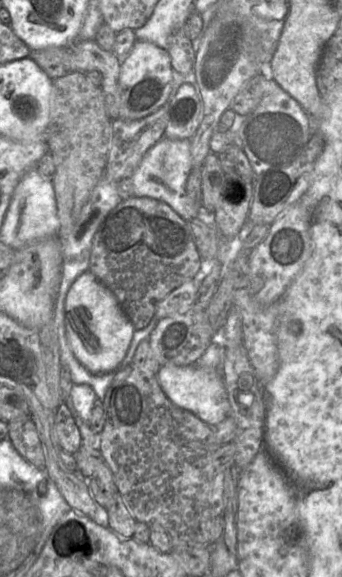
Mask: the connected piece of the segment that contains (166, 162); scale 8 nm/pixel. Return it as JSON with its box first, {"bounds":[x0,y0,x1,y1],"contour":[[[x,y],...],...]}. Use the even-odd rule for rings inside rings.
{"bounds":[130,137,215,225],"contour":[[[162,137],[145,153],[140,164],[130,176],[133,195],[162,201],[186,221],[198,217],[207,225],[215,225],[214,214],[209,213],[203,206],[198,207],[186,192],[187,178],[193,169],[190,147],[190,139],[174,140]]]}

